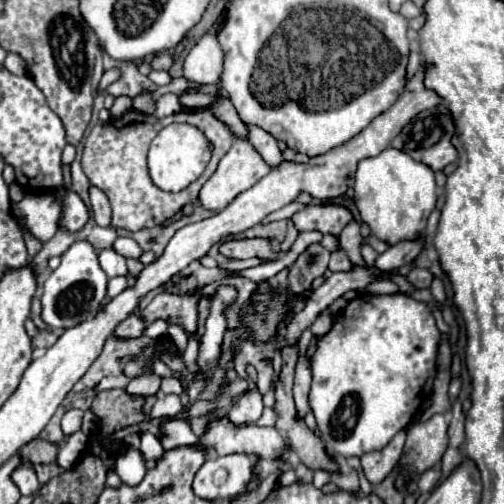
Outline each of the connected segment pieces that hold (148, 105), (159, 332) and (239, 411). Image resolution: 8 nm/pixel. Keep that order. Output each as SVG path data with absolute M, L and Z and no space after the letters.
M142 93L134 99L134 109L140 113L152 113L154 111L154 101L150 99L150 93Z
M156 319L156 321L152 321L152 323L144 329L144 335L150 337L150 339L164 337L164 335L166 335L166 329L168 329L168 323L166 323L164 319Z
M254 389L240 395L240 399L232 405L228 417L236 425L248 425L248 423L256 423L262 417L262 409L264 409L262 393Z

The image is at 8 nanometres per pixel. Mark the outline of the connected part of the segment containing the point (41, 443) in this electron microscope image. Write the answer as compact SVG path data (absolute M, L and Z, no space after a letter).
M36 437L36 439L32 439L28 445L24 445L20 449L20 455L24 459L30 459L32 465L36 465L36 463L54 463L58 451L60 451L60 445Z

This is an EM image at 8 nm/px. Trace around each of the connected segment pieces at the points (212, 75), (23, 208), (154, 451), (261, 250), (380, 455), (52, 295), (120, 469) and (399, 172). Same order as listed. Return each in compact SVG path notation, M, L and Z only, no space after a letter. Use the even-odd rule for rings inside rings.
M206 33L184 61L184 79L192 83L218 83L222 73L222 51L216 35Z
M26 195L22 201L14 203L12 213L42 243L50 241L58 231L56 217L60 217L60 205L48 195Z
M142 433L142 435L140 435L140 441L142 441L140 451L142 451L148 459L156 459L156 457L160 457L160 453L162 453L162 445L160 445L160 441L158 441L156 435L152 435L152 433Z
M242 239L242 241L228 241L220 245L220 253L232 259L248 259L248 257L262 257L262 259L276 259L278 253L272 251L272 243L268 239Z
M400 431L382 451L366 453L364 457L360 457L362 471L372 485L378 485L380 481L384 481L388 477L388 473L394 469L394 465L398 463L400 455L402 455L404 441L406 441L406 431Z
M72 243L70 249L60 257L58 269L50 273L42 287L42 319L56 331L78 325L100 307L102 299L106 297L106 285L108 275L102 271L98 263L98 251L92 247L92 243Z
M124 449L116 457L116 473L120 475L122 483L126 485L138 485L146 473L144 461L140 457L140 451L136 449Z
M384 149L384 153L360 161L354 183L354 203L362 221L380 241L396 245L400 241L420 239L426 229L428 215L436 207L434 173L428 165L412 161L412 157L398 149Z

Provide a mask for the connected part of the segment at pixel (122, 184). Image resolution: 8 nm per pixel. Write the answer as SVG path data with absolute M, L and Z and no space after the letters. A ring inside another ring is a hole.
M212 113L208 115L178 115L178 117L122 117L114 119L108 125L96 125L84 145L82 153L82 167L90 183L98 183L98 189L106 193L112 205L112 227L122 227L128 231L140 231L144 227L154 227L170 219L176 211L180 211L186 203L196 203L198 201L198 191L200 187L210 179L210 175L216 171L218 161L228 153L232 147L232 133L224 129L222 121L216 121ZM170 123L190 123L198 127L212 143L214 143L214 153L212 159L206 167L206 171L184 191L180 193L164 193L152 185L146 169L146 153L152 143L152 139Z

